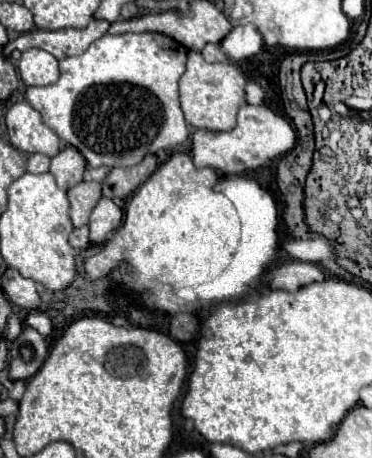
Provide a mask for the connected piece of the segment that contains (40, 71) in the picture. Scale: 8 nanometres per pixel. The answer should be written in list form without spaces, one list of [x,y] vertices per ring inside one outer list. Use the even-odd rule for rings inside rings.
[[[27,49],[19,59],[19,75],[25,85],[51,85],[59,79],[59,61],[43,49]]]

